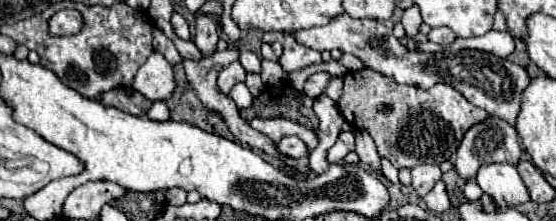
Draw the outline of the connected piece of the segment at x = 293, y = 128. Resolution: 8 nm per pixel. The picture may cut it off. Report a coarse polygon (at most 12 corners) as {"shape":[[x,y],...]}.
{"shape":[[255,118],[251,128],[273,142],[301,138],[311,150],[319,144],[315,131],[287,118]]}

